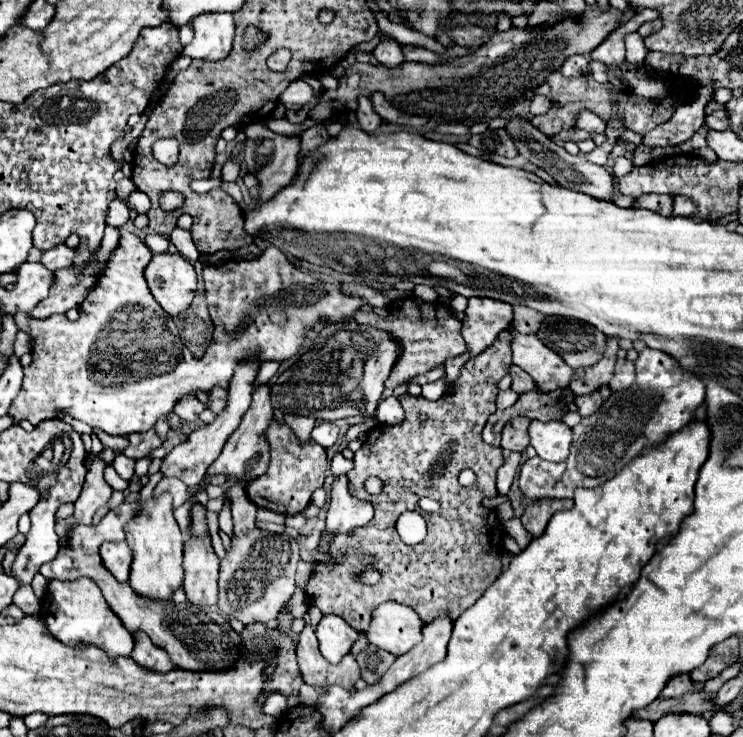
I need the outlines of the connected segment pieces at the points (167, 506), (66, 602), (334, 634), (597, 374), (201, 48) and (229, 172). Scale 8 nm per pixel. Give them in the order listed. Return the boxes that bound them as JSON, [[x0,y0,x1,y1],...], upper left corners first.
[[126,492,184,600],[42,578,134,656],[316,616,358,664],[570,338,618,394],[184,14,234,60],[221,159,239,182]]

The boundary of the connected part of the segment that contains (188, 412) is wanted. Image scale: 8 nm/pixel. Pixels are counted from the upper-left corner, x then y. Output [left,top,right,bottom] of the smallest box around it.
[174,396,204,422]

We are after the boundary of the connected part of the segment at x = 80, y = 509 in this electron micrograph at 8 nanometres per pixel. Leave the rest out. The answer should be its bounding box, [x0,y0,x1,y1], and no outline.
[55,452,112,542]

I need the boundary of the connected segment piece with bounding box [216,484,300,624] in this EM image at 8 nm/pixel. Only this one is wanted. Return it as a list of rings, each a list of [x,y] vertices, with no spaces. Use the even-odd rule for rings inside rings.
[[[240,484],[228,488],[226,496],[232,502],[232,538],[230,548],[220,564],[218,578],[218,602],[216,606],[226,614],[234,616],[242,624],[270,622],[278,616],[280,608],[290,600],[296,590],[294,574],[298,564],[298,544],[286,534],[260,534],[256,528],[256,506],[248,500]],[[250,510],[254,510],[250,514]]]

